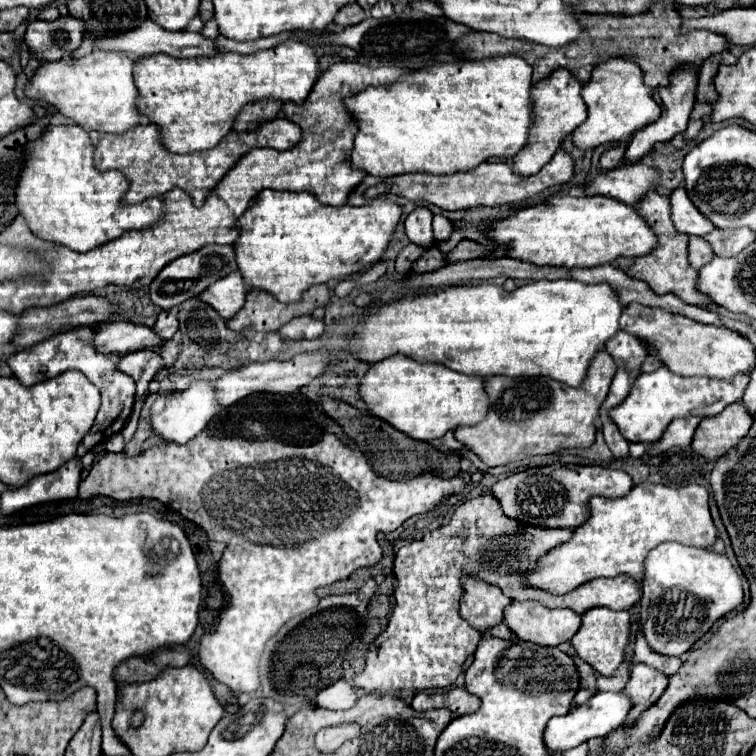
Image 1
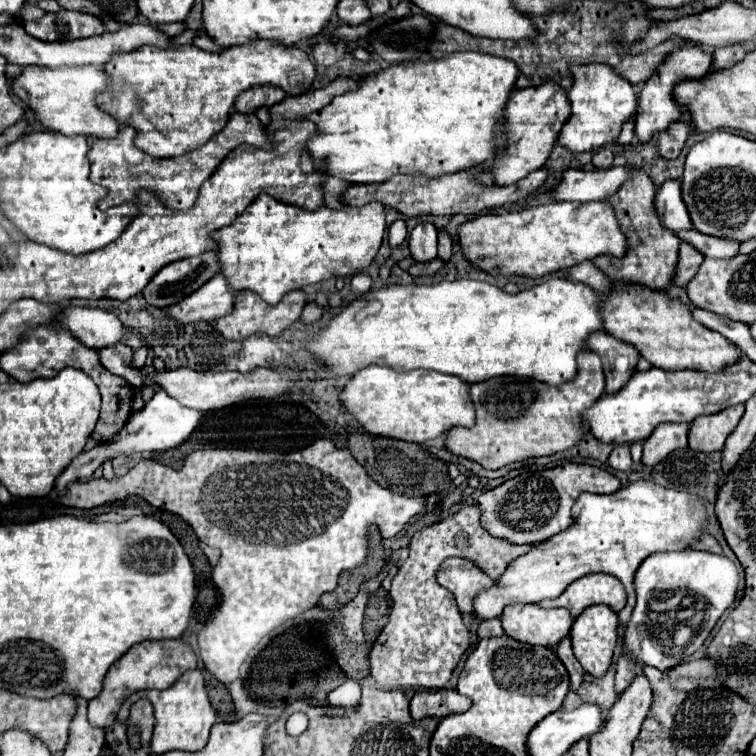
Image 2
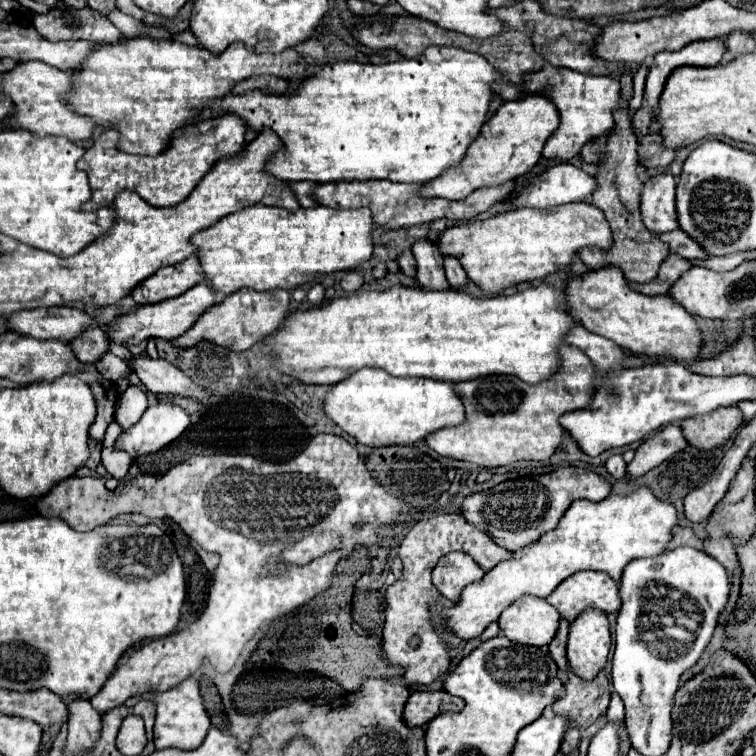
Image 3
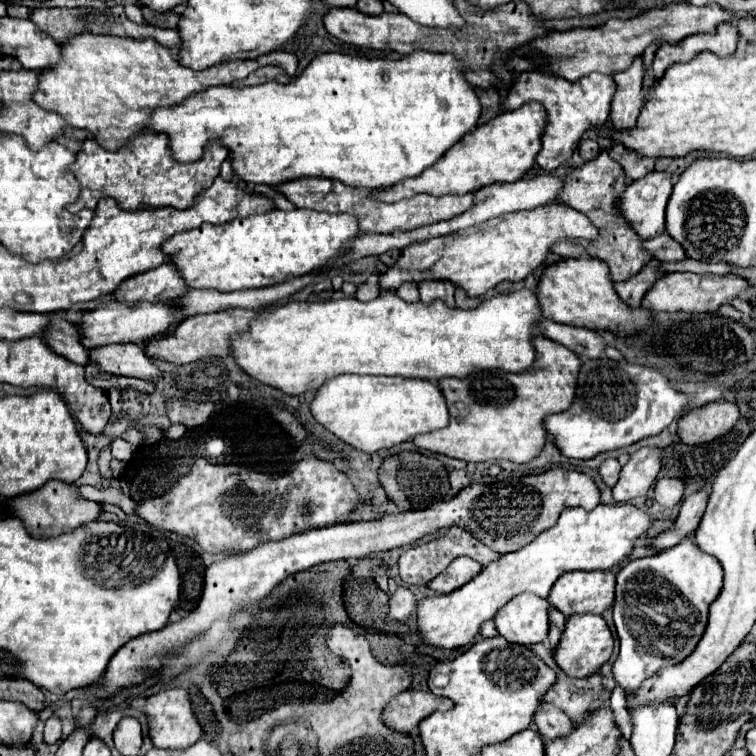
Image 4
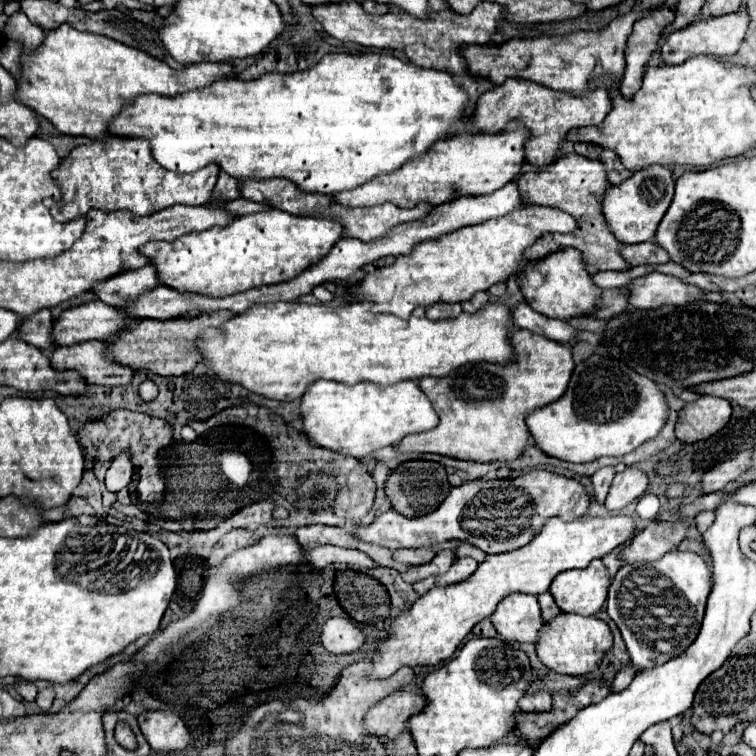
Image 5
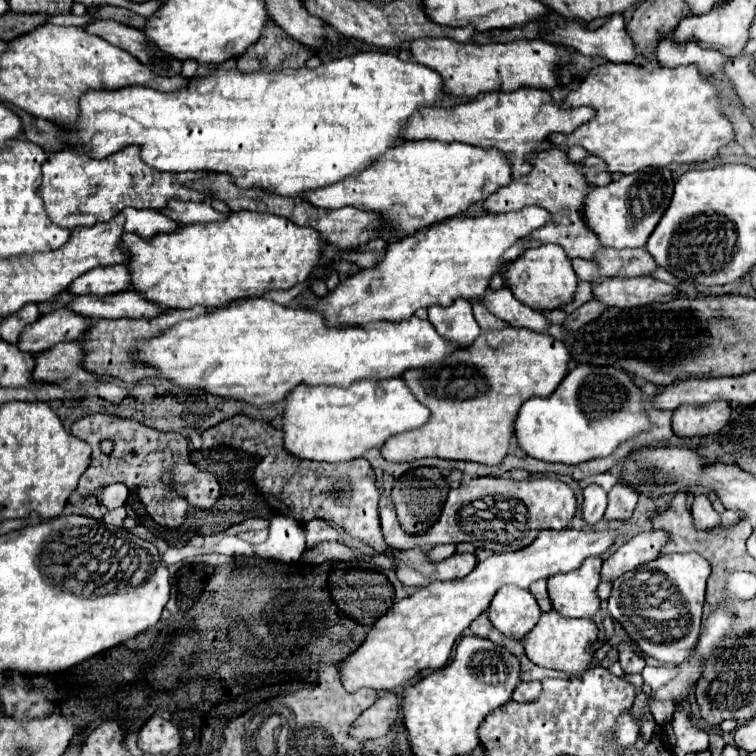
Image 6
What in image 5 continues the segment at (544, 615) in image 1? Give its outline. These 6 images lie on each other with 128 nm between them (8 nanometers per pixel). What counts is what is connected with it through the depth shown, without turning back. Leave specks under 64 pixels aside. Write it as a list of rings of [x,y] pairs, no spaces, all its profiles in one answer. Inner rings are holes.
[[[518,592],[504,596],[490,620],[506,642],[536,642],[544,624],[536,596]]]

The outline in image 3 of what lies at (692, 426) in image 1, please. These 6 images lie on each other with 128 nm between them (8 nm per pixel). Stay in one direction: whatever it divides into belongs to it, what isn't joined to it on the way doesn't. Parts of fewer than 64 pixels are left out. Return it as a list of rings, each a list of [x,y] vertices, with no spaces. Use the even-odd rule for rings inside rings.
[[[666,426],[664,430],[656,432],[650,440],[646,440],[634,454],[634,460],[626,468],[628,480],[636,480],[650,472],[652,468],[660,466],[666,458],[676,454],[680,448],[686,446],[682,430],[678,426]]]

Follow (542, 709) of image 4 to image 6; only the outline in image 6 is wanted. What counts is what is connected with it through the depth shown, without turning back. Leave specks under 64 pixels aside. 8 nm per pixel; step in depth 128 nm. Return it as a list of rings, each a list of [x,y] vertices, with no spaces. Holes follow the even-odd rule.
[[[530,680],[530,682],[520,682],[512,694],[512,700],[516,702],[530,702],[534,698],[538,698],[542,690],[542,684],[538,680]]]

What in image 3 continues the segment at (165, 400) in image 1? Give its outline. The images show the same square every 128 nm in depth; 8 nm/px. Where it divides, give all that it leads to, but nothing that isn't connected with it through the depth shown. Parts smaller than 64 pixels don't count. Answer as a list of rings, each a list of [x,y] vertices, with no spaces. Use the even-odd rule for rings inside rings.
[[[158,402],[150,406],[140,422],[132,426],[120,440],[114,444],[114,450],[124,450],[132,458],[156,452],[176,440],[190,426],[190,416],[170,402]]]

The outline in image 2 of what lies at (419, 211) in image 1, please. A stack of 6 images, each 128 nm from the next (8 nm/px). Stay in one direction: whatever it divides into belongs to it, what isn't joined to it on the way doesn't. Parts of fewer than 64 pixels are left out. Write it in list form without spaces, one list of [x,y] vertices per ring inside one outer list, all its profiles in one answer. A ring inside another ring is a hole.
[[[422,222],[418,224],[408,238],[408,248],[410,248],[410,256],[416,262],[430,262],[436,258],[438,252],[438,230],[428,224]]]

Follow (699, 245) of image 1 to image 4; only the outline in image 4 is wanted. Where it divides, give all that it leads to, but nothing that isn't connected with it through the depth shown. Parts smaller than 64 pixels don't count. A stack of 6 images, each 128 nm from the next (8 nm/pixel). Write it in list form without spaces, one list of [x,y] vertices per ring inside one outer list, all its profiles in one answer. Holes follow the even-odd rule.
[[[650,260],[636,276],[632,276],[632,278],[628,278],[628,280],[624,280],[624,282],[616,282],[616,284],[614,284],[614,290],[616,290],[618,298],[620,298],[624,304],[628,304],[630,308],[638,308],[640,302],[642,302],[642,298],[644,298],[644,294],[646,294],[646,290],[648,290],[648,288],[656,282],[656,278],[662,274],[662,272],[656,270],[658,266],[660,266],[660,262]]]

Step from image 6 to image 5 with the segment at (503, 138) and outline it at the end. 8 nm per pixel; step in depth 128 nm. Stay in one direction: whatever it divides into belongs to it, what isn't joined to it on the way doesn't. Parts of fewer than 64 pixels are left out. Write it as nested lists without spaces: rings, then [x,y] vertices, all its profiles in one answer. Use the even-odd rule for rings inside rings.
[[[506,80],[502,86],[494,86],[492,90],[484,92],[478,102],[472,116],[472,132],[474,134],[498,134],[504,132],[508,122],[518,120],[524,124],[524,128],[530,132],[530,138],[524,144],[524,158],[528,164],[546,168],[554,162],[558,144],[566,140],[566,134],[572,128],[580,126],[592,126],[600,124],[604,116],[610,112],[610,98],[604,88],[596,88],[586,96],[570,96],[566,92],[556,92],[546,86],[526,82],[526,80]]]

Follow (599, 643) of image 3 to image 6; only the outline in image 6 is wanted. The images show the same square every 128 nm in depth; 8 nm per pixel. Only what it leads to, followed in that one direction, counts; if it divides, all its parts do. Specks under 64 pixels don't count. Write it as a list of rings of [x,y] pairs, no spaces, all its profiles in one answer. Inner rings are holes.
[[[552,610],[540,616],[538,624],[528,632],[528,636],[524,636],[522,646],[534,664],[566,674],[578,674],[590,666],[592,642],[596,642],[596,638],[598,626],[590,618],[564,618]]]

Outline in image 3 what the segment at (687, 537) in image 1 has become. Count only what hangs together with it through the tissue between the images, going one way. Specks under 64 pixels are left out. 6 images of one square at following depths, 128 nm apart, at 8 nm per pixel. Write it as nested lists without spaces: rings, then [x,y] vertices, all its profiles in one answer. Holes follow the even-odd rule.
[[[646,486],[638,488],[630,496],[610,494],[602,502],[576,500],[568,512],[564,512],[558,528],[516,550],[510,560],[496,564],[480,582],[468,584],[462,590],[460,600],[452,608],[442,610],[444,626],[460,640],[478,638],[516,598],[524,594],[546,598],[574,572],[600,570],[618,582],[630,560],[662,554],[672,538],[670,530],[674,526],[676,508],[666,500],[658,500]],[[612,694],[610,708],[608,708],[606,716],[608,716],[608,722],[616,722],[618,726],[624,724],[624,702],[622,702],[622,698],[618,694]]]

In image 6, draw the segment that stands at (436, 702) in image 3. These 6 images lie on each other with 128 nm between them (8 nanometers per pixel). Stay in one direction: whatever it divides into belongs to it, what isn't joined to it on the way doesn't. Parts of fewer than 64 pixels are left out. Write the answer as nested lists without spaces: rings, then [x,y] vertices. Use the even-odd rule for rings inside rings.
[[[392,692],[380,694],[378,700],[362,712],[350,726],[348,734],[356,740],[368,740],[368,738],[380,738],[390,732],[390,726],[396,722],[400,710],[400,698]]]

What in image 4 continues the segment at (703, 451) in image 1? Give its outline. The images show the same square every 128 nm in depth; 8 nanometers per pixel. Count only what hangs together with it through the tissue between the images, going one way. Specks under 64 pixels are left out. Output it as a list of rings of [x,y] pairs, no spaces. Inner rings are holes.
[[[728,400],[708,402],[686,412],[678,420],[678,436],[684,444],[704,444],[724,436],[738,420],[738,406]]]

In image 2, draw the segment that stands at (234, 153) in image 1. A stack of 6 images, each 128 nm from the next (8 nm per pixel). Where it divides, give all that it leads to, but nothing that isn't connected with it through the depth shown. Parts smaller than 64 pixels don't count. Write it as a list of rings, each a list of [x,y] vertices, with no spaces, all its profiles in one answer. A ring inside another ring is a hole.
[[[232,112],[228,118],[228,124],[204,146],[176,158],[152,158],[134,146],[134,138],[136,138],[136,130],[130,126],[122,126],[116,138],[96,140],[94,146],[88,150],[88,160],[92,168],[90,180],[108,190],[108,198],[100,202],[100,206],[104,208],[112,206],[112,196],[124,198],[128,192],[136,192],[144,188],[152,192],[154,196],[158,196],[164,202],[164,206],[172,210],[176,208],[188,210],[196,202],[200,184],[212,176],[216,166],[224,160],[224,156],[230,150],[234,150],[240,144],[254,144],[254,146],[264,146],[264,148],[270,146],[266,128],[260,124],[260,120],[254,114],[240,114],[240,112]]]

